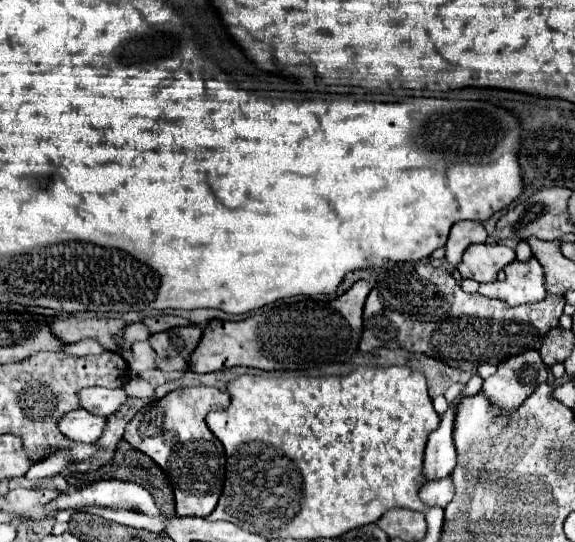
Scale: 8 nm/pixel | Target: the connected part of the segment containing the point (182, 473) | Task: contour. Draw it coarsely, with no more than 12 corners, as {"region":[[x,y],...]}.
{"region":[[181,388],[145,406],[123,438],[153,458],[177,516],[207,518],[225,480],[205,416],[229,394]]}

